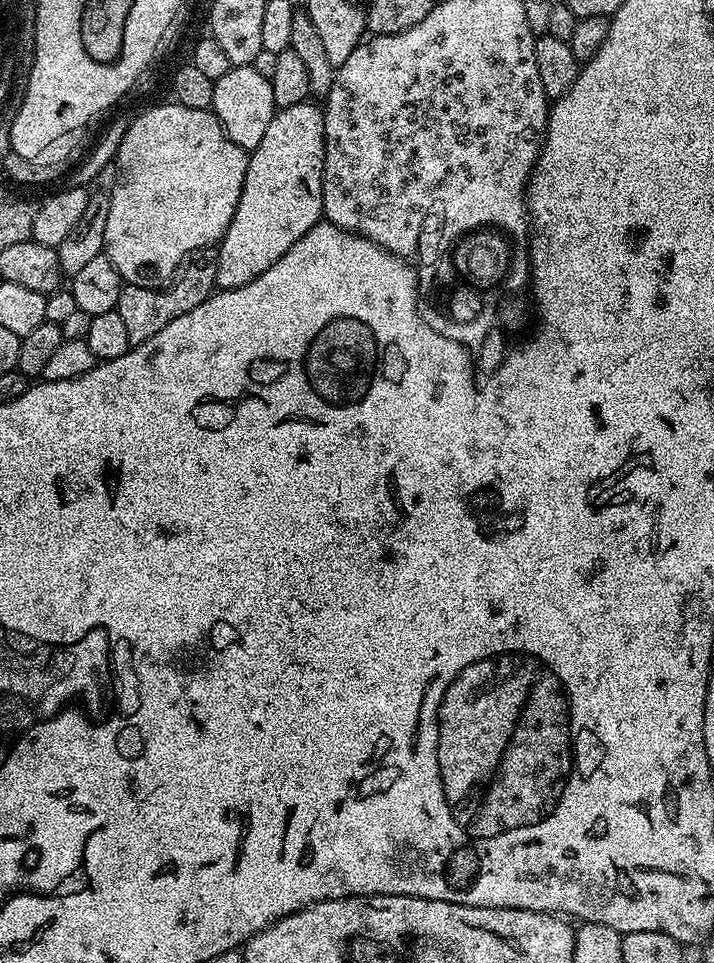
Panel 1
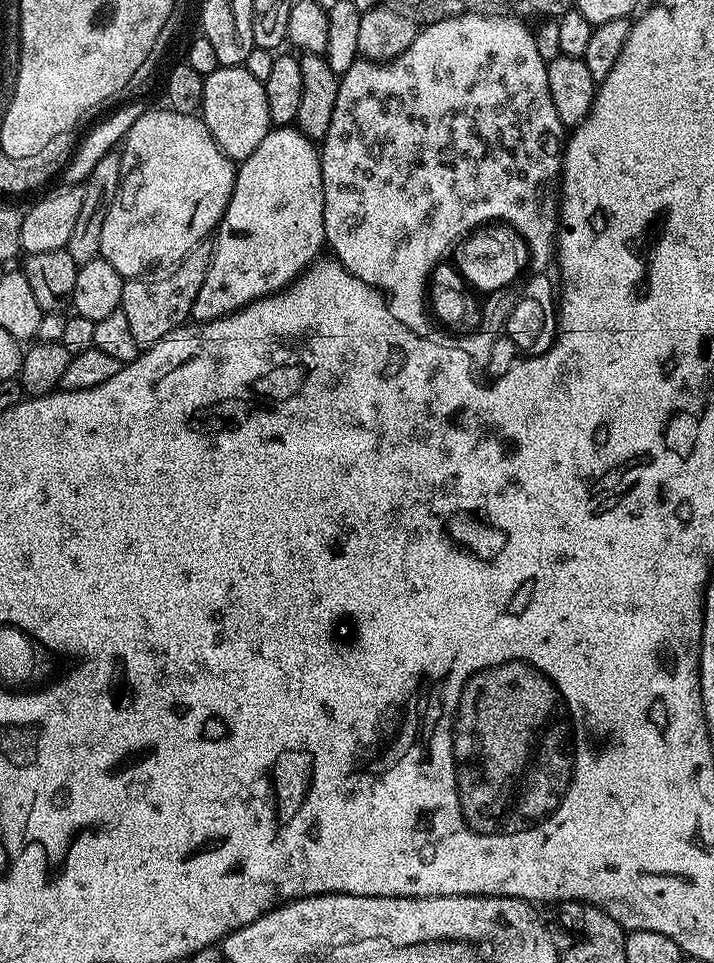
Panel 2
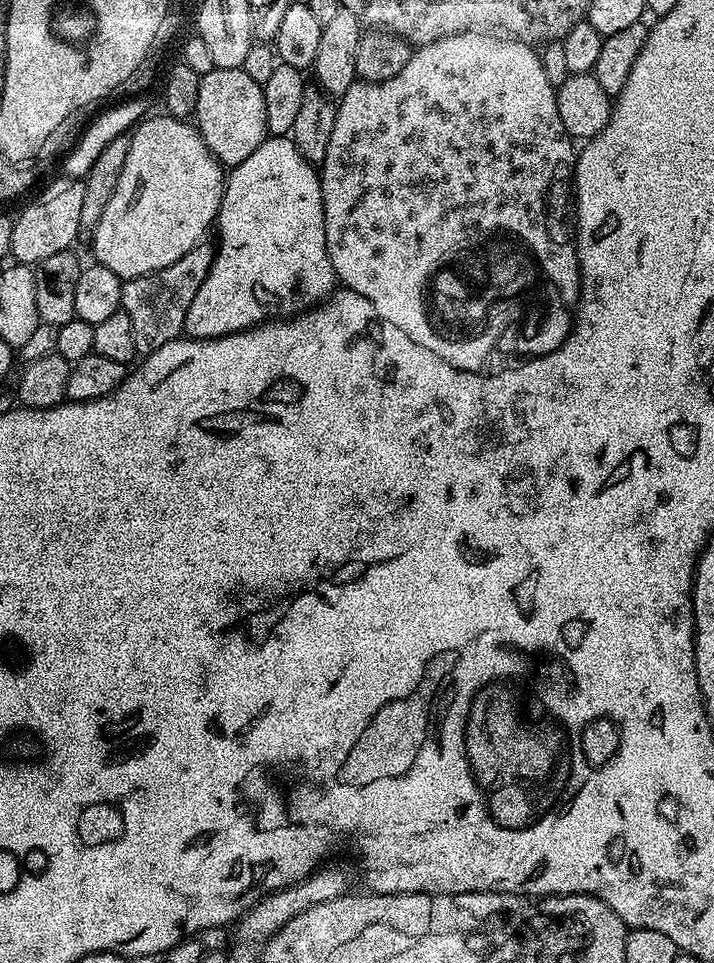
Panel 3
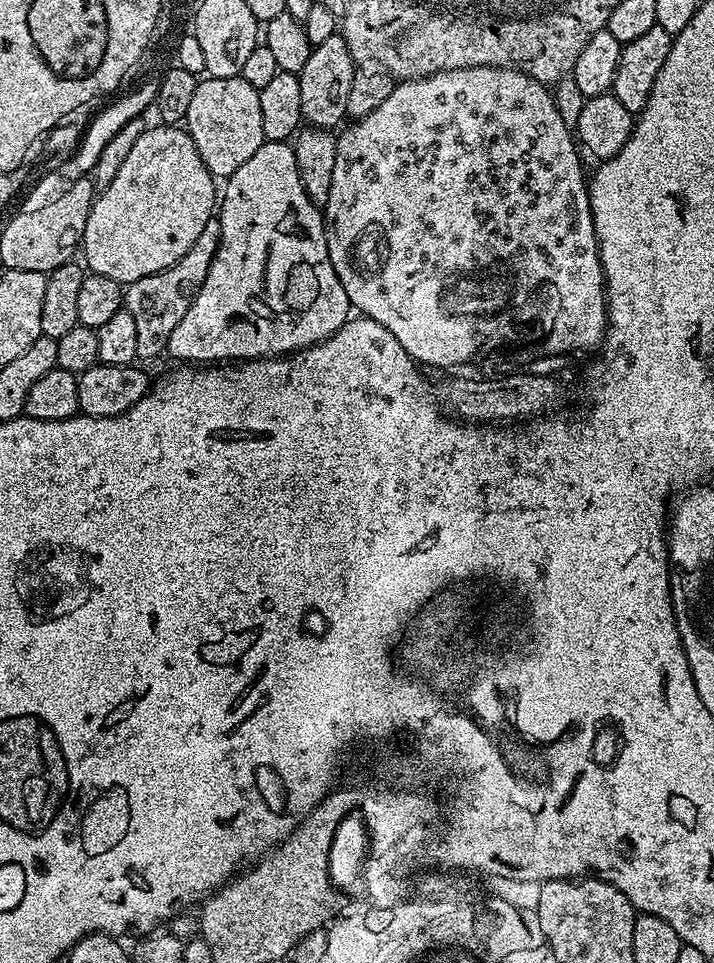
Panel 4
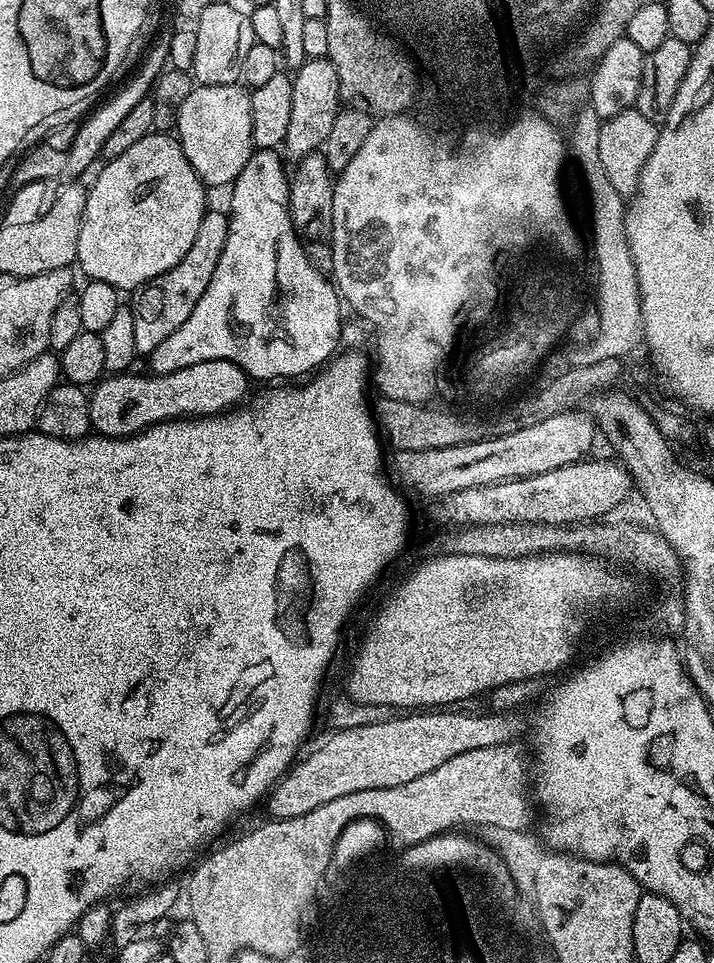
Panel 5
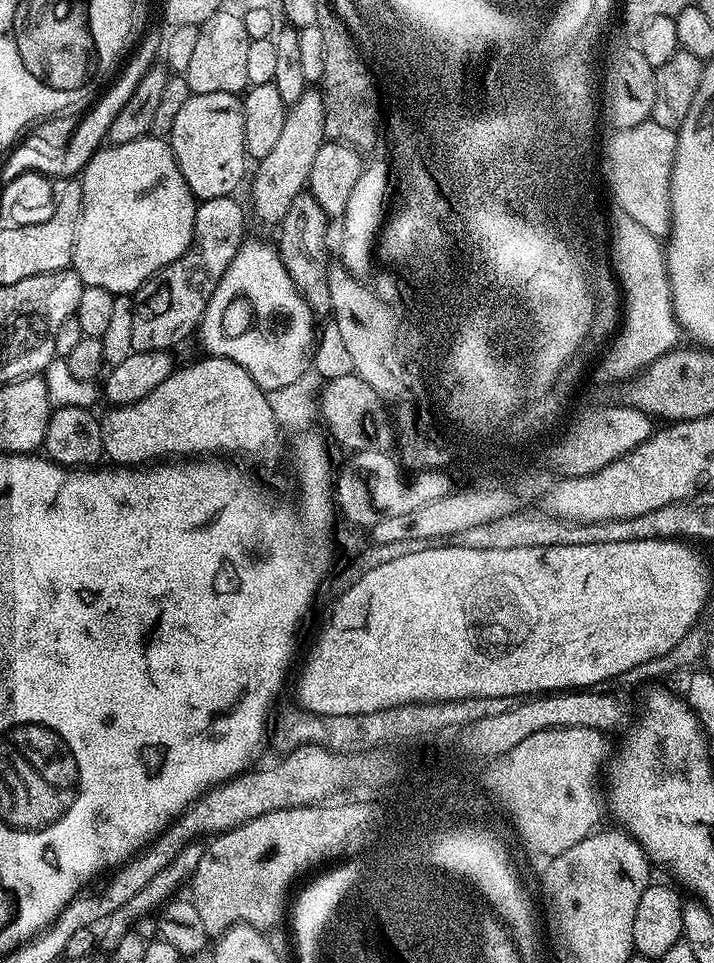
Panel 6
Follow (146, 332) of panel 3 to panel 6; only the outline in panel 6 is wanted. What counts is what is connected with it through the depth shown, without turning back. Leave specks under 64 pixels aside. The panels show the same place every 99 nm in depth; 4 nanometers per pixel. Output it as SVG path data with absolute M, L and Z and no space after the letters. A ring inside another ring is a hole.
M235 195L222 198L210 198L197 203L194 214L194 234L190 246L174 262L170 262L153 276L134 294L132 309L134 310L134 327L132 334L133 352L167 352L175 349L175 344L180 344L188 335L195 333L204 317L206 306L234 254L246 239L244 233L244 208L236 201Z

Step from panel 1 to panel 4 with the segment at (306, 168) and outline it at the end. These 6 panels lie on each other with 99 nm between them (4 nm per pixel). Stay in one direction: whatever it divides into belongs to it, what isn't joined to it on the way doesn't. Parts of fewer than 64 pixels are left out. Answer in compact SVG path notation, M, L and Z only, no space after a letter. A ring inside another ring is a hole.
M279 140L267 141L254 155L234 174L230 174L222 184L222 195L218 200L218 219L220 222L220 245L216 251L214 262L210 262L210 274L206 274L206 282L202 282L202 290L190 302L190 310L186 310L182 322L170 334L166 352L170 357L180 360L176 362L243 362L245 360L263 360L270 356L286 356L299 352L332 336L347 320L350 319L350 305L346 298L346 290L342 290L342 282L338 282L338 274L334 274L334 266L328 261L328 234L324 226L324 213L306 194L302 186L302 178L298 178L298 162L294 162L294 150L291 143Z

